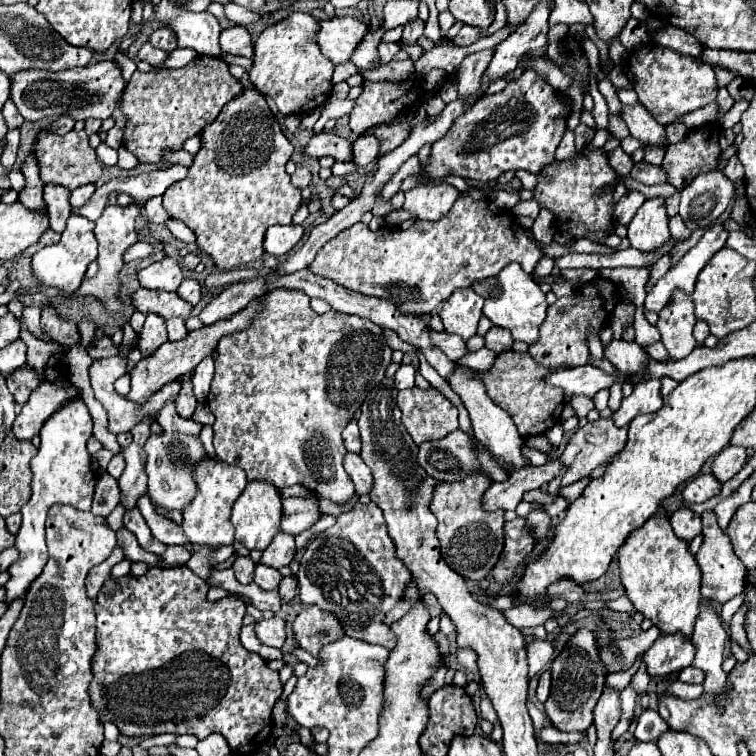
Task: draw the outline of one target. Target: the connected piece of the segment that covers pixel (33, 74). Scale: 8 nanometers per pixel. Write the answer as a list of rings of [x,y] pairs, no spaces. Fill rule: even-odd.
[[[98,62],[94,66],[70,68],[62,72],[20,70],[10,76],[10,82],[10,98],[26,120],[58,118],[60,114],[72,114],[74,120],[106,120],[112,116],[114,104],[124,90],[120,66],[112,66],[112,62]]]

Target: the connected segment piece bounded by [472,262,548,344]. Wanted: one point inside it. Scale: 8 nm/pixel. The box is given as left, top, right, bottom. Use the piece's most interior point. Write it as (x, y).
(514, 301)

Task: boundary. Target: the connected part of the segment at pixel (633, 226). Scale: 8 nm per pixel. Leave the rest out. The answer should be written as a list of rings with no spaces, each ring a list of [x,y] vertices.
[[[650,198],[628,224],[630,246],[640,252],[654,252],[670,242],[664,198]]]

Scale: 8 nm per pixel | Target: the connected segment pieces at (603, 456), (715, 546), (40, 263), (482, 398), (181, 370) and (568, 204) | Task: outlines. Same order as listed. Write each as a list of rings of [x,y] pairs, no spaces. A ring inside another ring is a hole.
[[[602,418],[596,420],[596,422],[588,422],[586,426],[578,428],[572,434],[566,450],[560,456],[562,470],[560,470],[560,474],[554,480],[548,482],[548,492],[550,494],[560,494],[560,488],[564,488],[564,486],[568,486],[568,484],[584,478],[584,476],[588,476],[596,466],[608,464],[624,448],[624,444],[626,444],[626,432],[628,432],[628,426],[616,428],[612,420],[602,420]],[[596,436],[606,436],[606,438],[596,438]]]
[[[704,512],[704,514],[700,514],[700,518],[702,518],[704,542],[702,542],[702,546],[700,546],[698,554],[696,554],[696,562],[698,562],[700,570],[702,570],[702,598],[712,600],[716,604],[724,604],[730,598],[744,592],[746,568],[736,558],[736,554],[732,550],[732,544],[730,544],[730,538],[720,530],[720,526],[716,522],[716,514],[714,512]]]
[[[72,214],[66,222],[66,230],[62,232],[60,242],[52,244],[52,246],[44,246],[42,250],[38,250],[34,254],[32,270],[34,270],[36,280],[46,286],[56,286],[64,292],[62,294],[64,298],[72,298],[72,294],[78,290],[80,282],[84,280],[88,264],[94,262],[98,256],[98,246],[96,246],[96,238],[94,238],[92,230],[94,230],[94,222],[86,220],[84,216]]]
[[[454,362],[454,370],[452,370],[452,374],[448,376],[448,384],[450,384],[450,388],[460,396],[464,408],[468,410],[470,420],[472,420],[472,428],[474,428],[474,436],[480,440],[480,444],[482,444],[490,454],[496,454],[496,458],[504,458],[506,462],[512,460],[514,470],[518,470],[520,466],[526,466],[528,462],[522,462],[524,456],[522,456],[522,452],[520,452],[520,448],[524,446],[524,438],[518,434],[518,430],[516,430],[512,418],[508,418],[508,414],[488,398],[486,388],[484,388],[484,384],[480,382],[480,376],[474,374],[470,368],[460,366],[458,362]]]
[[[252,300],[244,310],[240,310],[238,314],[234,314],[232,318],[228,320],[220,320],[216,322],[212,328],[204,326],[200,330],[194,330],[194,332],[188,332],[186,338],[178,340],[178,342],[164,342],[164,346],[160,346],[160,350],[156,350],[156,354],[152,354],[152,358],[142,358],[136,368],[132,370],[130,378],[132,378],[132,388],[130,392],[126,394],[128,400],[136,402],[136,404],[144,404],[148,400],[148,396],[152,396],[154,392],[158,392],[162,386],[170,384],[174,378],[180,378],[184,374],[190,374],[194,372],[194,368],[200,364],[200,360],[210,354],[210,350],[216,348],[218,340],[224,336],[224,334],[232,334],[236,330],[244,330],[248,326],[248,322],[252,322],[252,318],[260,312],[260,304],[258,300]]]
[[[602,150],[590,152],[586,158],[574,156],[568,162],[550,164],[538,174],[538,186],[534,190],[534,198],[540,206],[550,208],[556,214],[558,230],[568,232],[574,238],[588,238],[592,242],[600,242],[604,236],[614,232],[612,226],[612,192],[600,194],[602,188],[610,188],[616,180],[616,172],[608,164],[608,154]]]

